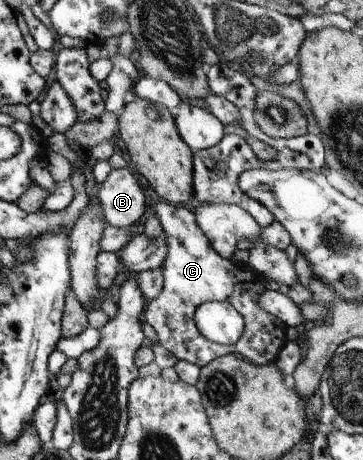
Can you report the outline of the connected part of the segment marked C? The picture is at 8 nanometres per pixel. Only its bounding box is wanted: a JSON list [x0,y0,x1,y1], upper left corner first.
[141,201,287,369]

